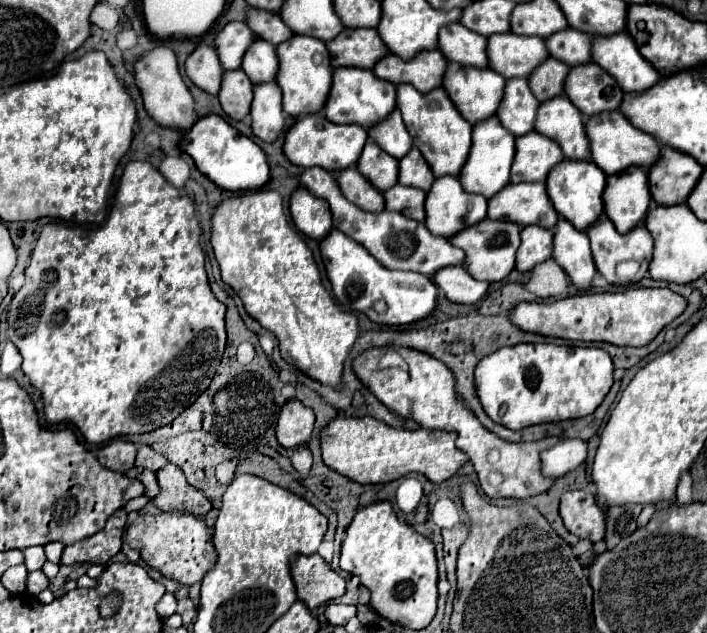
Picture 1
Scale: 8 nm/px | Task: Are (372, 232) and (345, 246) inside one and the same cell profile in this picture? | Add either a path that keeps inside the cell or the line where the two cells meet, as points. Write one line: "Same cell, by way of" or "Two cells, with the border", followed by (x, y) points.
Two cells, with the border (333, 228), (342, 231), (345, 235), (352, 237), (357, 243), (360, 243), (387, 269), (416, 271), (432, 278)

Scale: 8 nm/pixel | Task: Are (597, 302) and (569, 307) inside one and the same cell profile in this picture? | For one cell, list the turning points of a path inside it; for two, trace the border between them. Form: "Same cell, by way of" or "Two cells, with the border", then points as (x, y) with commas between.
Same cell, by way of (569, 303)

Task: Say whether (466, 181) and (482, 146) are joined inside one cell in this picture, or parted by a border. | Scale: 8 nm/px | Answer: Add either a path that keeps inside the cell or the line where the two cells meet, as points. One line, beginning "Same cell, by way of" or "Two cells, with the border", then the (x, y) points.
Same cell, by way of (484, 164)

